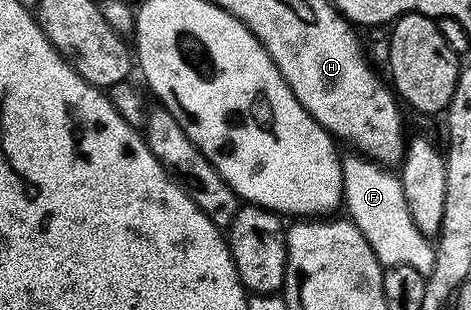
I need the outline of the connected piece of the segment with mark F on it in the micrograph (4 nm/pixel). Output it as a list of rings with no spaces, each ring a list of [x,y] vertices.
[[[362,154],[344,155],[343,166],[343,204],[349,219],[361,230],[365,242],[377,254],[384,269],[395,266],[413,266],[427,277],[433,270],[435,244],[413,222],[409,214],[409,202],[405,202],[405,190],[398,175],[384,165],[367,159]]]

